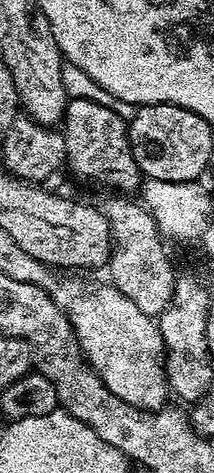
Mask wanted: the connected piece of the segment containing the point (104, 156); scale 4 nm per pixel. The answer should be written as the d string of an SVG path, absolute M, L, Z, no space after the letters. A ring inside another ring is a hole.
M78 97L72 98L65 108L65 116L63 118L63 132L65 134L65 148L67 150L67 165L68 168L73 168L73 173L77 177L82 177L85 181L94 181L97 185L106 185L109 191L120 191L122 194L129 195L134 191L132 189L140 190L143 185L143 174L141 168L135 163L135 155L133 154L132 147L129 146L129 127L126 118L120 117L117 112L111 107L95 103L91 99L79 99Z

